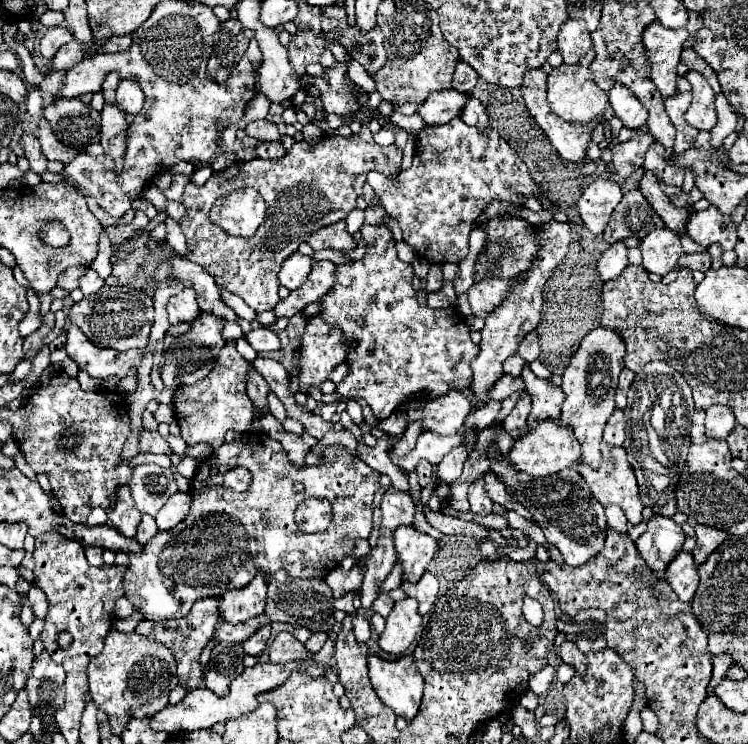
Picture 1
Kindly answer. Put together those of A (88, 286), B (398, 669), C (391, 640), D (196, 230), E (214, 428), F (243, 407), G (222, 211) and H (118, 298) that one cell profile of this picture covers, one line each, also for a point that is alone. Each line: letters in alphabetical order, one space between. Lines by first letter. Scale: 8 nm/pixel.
A
B
C
D
E F
G
H

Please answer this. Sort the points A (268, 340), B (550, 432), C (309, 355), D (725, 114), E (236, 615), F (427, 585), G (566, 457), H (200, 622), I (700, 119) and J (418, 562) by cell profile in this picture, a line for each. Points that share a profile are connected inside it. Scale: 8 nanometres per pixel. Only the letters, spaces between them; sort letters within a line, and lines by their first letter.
A
B G
C
D
E
F
H
I
J

